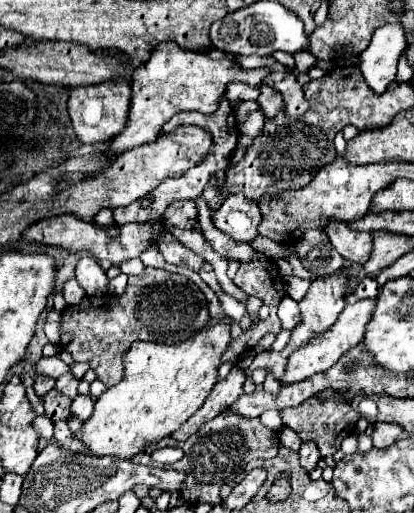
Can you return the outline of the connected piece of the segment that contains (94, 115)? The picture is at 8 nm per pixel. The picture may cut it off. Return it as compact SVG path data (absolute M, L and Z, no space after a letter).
M123 77L111 79L109 83L95 83L89 87L75 87L75 89L71 87L67 109L69 109L69 117L79 141L97 145L115 137L127 123L129 99L131 99L131 89Z

